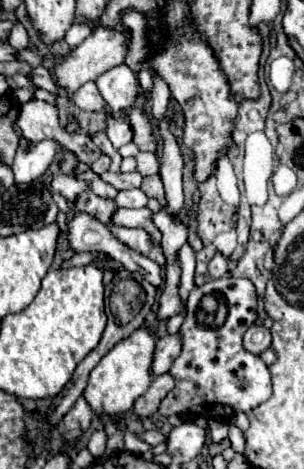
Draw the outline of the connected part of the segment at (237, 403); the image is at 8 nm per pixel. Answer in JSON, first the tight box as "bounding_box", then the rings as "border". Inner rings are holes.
{"bounding_box":[158,276,272,420],"border":[[[222,276],[218,280],[210,278],[204,286],[196,286],[186,304],[186,318],[178,330],[182,338],[182,352],[174,360],[170,374],[174,378],[174,388],[168,392],[168,396],[160,402],[158,414],[168,418],[172,414],[182,416],[184,414],[214,414],[218,420],[230,420],[236,412],[248,412],[252,406],[258,406],[260,402],[266,402],[272,394],[270,374],[268,366],[256,356],[248,354],[242,346],[244,330],[248,330],[256,320],[256,308],[258,308],[258,296],[256,288],[248,278],[234,278],[234,276]],[[198,310],[204,310],[204,320],[198,318]]]}

